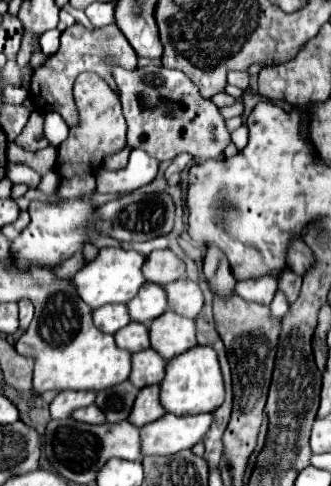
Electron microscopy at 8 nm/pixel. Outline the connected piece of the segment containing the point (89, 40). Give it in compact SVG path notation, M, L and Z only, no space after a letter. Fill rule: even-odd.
M75 23L73 27L65 29L61 33L59 51L55 55L51 55L45 65L41 65L39 69L33 71L29 97L33 101L35 111L41 111L41 113L57 111L69 127L77 125L79 123L79 111L77 111L77 105L75 105L75 99L73 99L73 83L75 83L79 73L83 73L83 71L97 73L117 93L115 81L111 79L111 73L103 63L105 55L111 55L125 69L135 69L137 67L137 53L133 51L133 47L127 43L123 33L115 25L107 25L107 27L101 27L101 29L87 29L79 23Z

